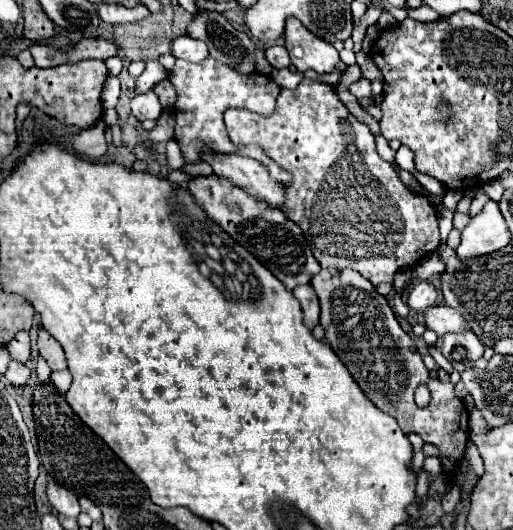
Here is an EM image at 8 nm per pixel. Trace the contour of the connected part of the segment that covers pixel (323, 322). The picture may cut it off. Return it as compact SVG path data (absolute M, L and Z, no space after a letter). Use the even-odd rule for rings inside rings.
M322 270L310 284L320 300L320 326L326 332L326 340L362 392L380 406L380 410L388 412L404 434L416 432L424 442L438 446L442 466L446 474L454 478L456 462L464 456L464 444L468 440L468 412L462 400L456 398L454 386L438 378L428 378L428 370L412 338L400 328L386 298L378 294L366 278L354 270ZM420 384L426 384L432 396L430 404L424 408L414 402L414 390Z

